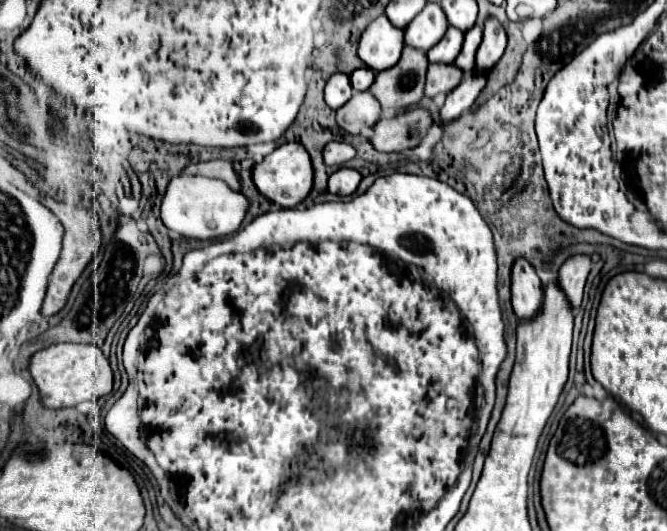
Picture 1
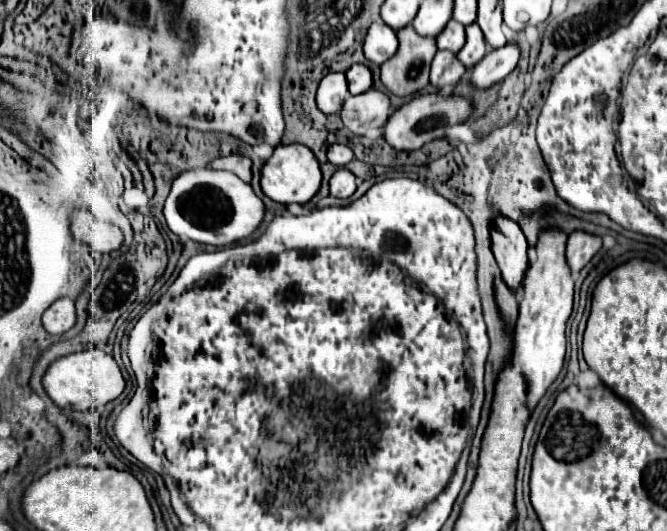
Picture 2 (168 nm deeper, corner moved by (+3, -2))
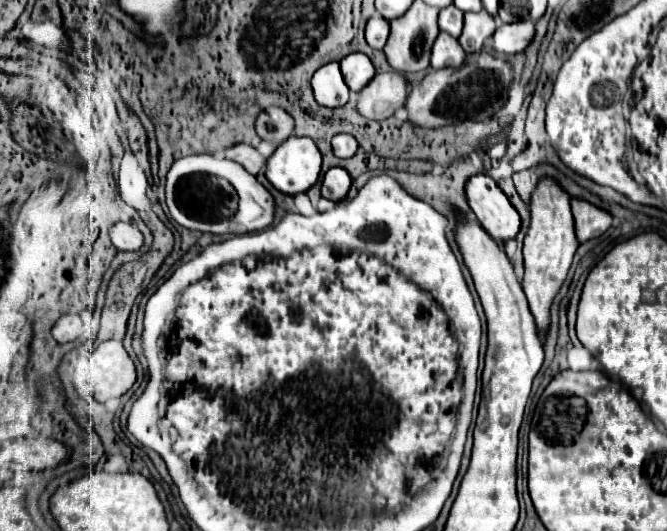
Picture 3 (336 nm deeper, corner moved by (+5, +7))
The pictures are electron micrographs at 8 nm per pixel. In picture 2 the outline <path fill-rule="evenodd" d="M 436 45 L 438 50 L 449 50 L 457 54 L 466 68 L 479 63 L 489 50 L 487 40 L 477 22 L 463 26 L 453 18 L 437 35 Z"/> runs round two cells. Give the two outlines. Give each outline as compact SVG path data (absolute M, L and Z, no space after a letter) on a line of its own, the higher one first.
M451 18L443 31L437 35L436 45L438 50L449 50L453 54L459 53L461 48L465 46L466 42L466 29L462 23Z
M477 22L472 25L465 26L466 29L466 42L465 46L461 48L461 51L457 54L457 57L465 65L466 68L475 66L479 63L489 48L487 46L487 40L483 36Z

